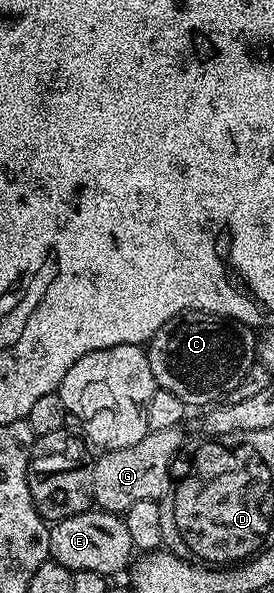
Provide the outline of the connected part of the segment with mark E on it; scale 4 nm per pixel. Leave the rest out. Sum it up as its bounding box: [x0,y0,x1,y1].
[48,509,134,577]

